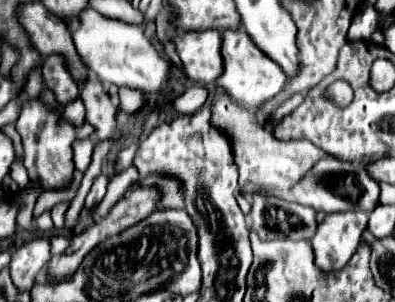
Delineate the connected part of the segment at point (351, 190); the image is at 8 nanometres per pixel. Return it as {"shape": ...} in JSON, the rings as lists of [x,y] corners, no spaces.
{"shape":[[[221,97],[213,105],[213,123],[219,125],[227,135],[231,137],[231,145],[235,147],[235,163],[239,165],[239,191],[249,197],[251,193],[261,193],[261,195],[275,195],[287,201],[303,203],[313,207],[319,213],[345,213],[345,211],[365,211],[371,213],[379,205],[379,183],[371,179],[367,169],[361,163],[349,163],[341,161],[319,147],[315,147],[309,141],[277,141],[273,133],[267,133],[263,125],[257,123],[255,113],[247,111],[245,107],[239,107],[231,103],[229,97]]]}

